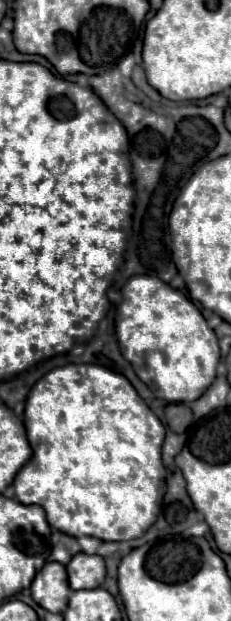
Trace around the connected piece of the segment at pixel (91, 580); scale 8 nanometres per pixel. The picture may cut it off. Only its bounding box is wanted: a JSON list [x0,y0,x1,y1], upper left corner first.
[68,554,106,590]

